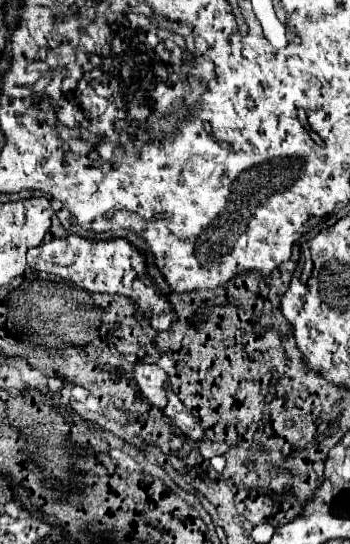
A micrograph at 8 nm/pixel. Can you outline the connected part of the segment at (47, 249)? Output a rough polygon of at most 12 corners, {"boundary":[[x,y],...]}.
{"boundary":[[81,236],[27,252],[35,270],[137,302],[157,332],[177,316],[127,240]]}

